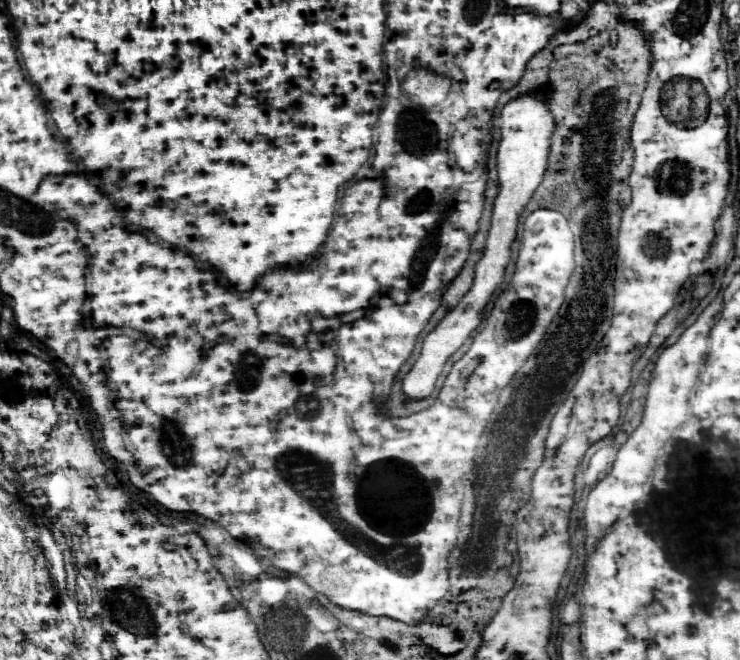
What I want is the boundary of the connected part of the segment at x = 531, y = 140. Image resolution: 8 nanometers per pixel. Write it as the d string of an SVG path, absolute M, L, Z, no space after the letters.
M544 85L536 93L524 93L514 99L510 99L500 113L502 119L502 141L498 147L498 179L500 179L500 191L494 201L494 213L492 213L492 227L488 231L488 241L482 259L476 265L474 285L472 289L460 299L454 311L450 311L432 333L424 339L422 351L414 367L408 371L408 375L402 381L402 393L410 401L420 401L432 395L434 383L448 361L450 355L454 355L460 345L470 337L470 333L480 325L480 317L484 307L488 305L492 293L504 279L506 265L510 261L510 245L516 239L516 227L520 213L524 211L526 203L530 201L532 193L542 183L544 171L548 169L548 157L550 157L550 137L556 131L556 121L550 113L550 99L552 99L552 87Z

